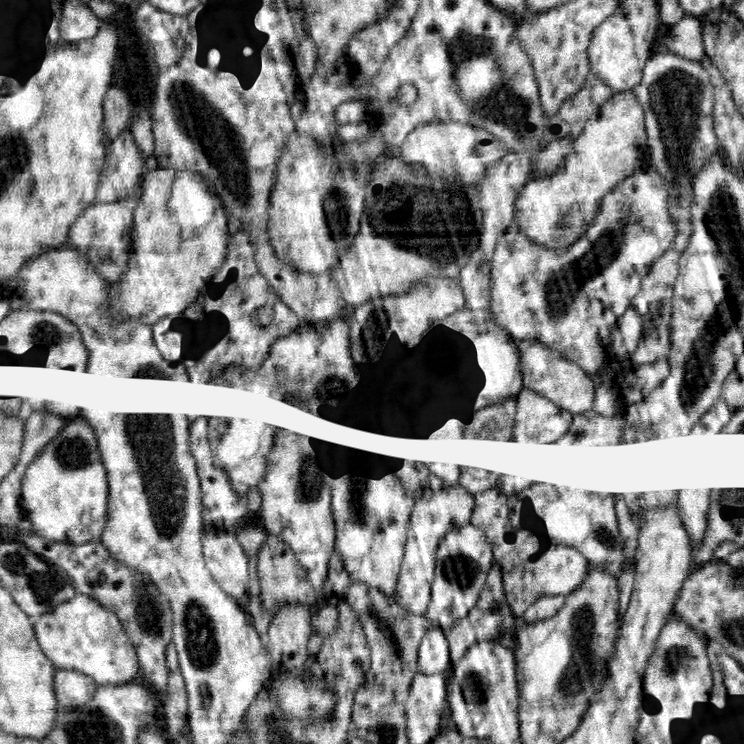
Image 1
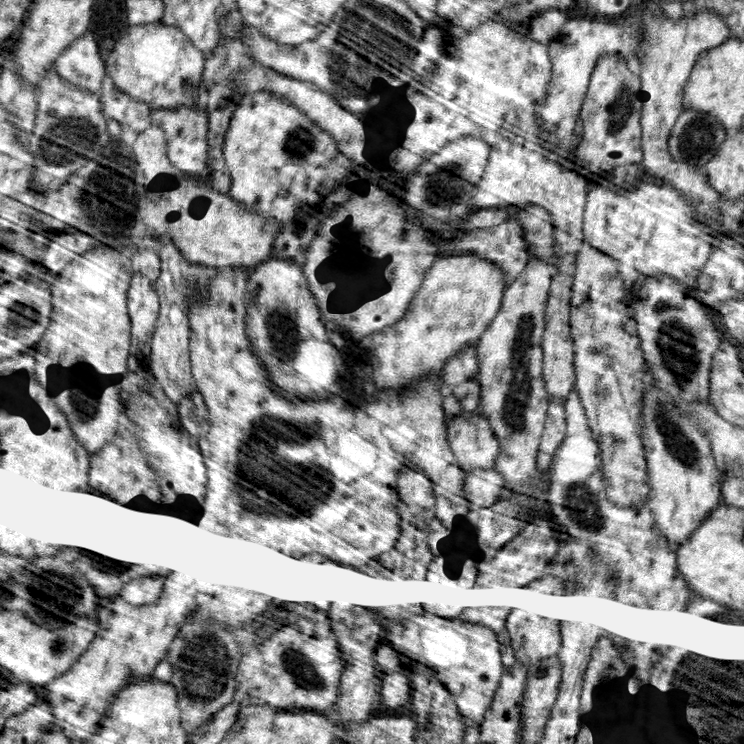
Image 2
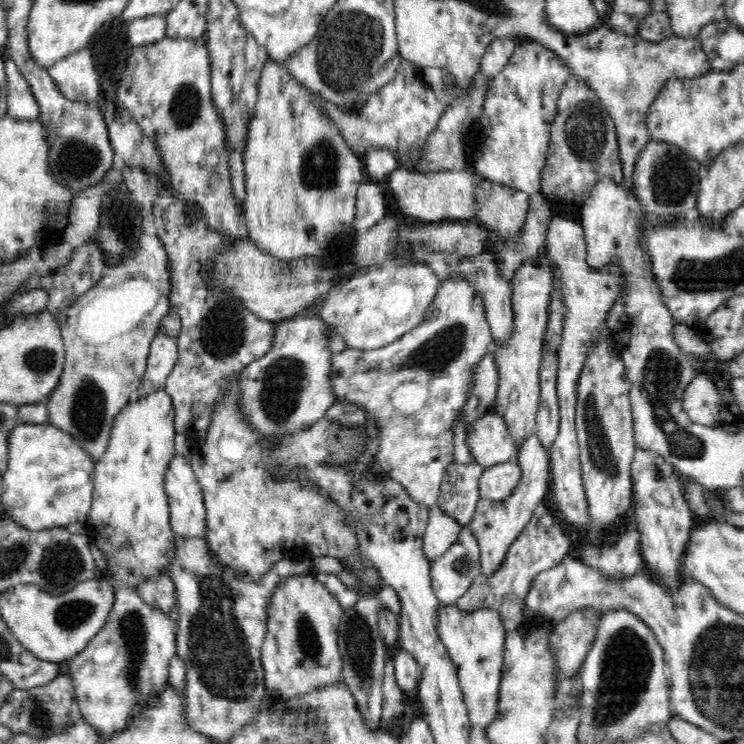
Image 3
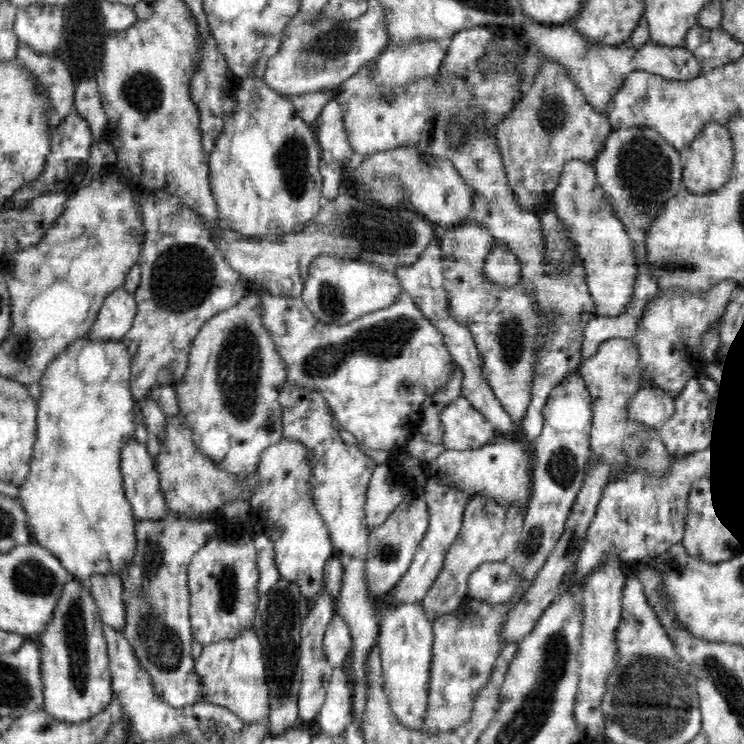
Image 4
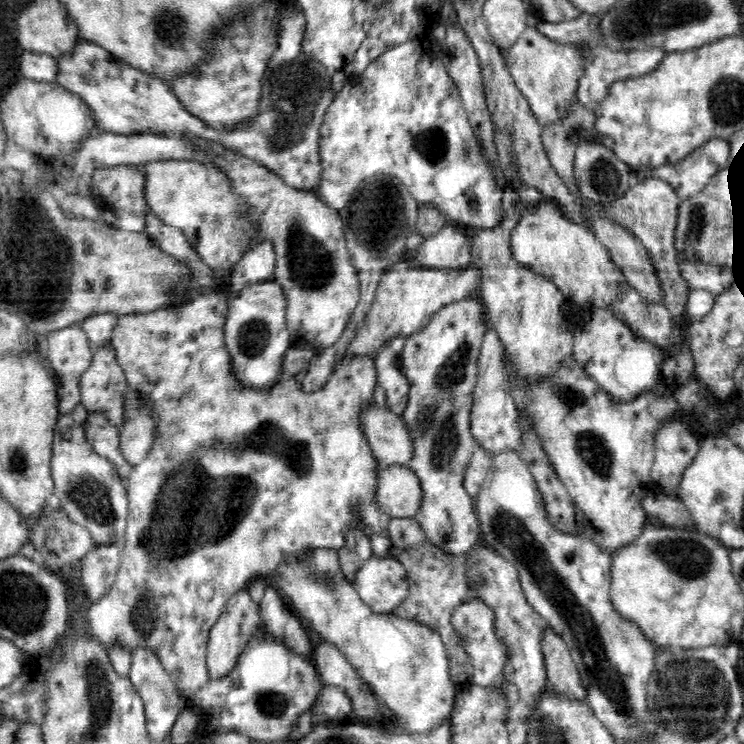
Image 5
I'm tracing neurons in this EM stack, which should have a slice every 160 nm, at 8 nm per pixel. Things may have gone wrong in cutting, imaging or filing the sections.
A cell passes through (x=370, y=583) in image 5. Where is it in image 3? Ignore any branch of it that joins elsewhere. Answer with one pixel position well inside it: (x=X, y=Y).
(x=453, y=574)

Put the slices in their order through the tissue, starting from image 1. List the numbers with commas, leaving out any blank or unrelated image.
1, 4, 3, 2, 5

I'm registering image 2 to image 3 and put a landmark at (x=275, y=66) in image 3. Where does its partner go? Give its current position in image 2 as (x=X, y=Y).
(x=278, y=60)

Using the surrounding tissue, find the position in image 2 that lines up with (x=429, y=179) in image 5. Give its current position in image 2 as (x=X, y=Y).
(x=511, y=164)

